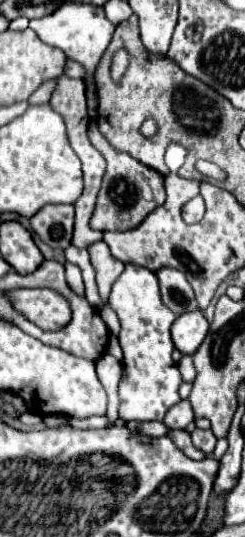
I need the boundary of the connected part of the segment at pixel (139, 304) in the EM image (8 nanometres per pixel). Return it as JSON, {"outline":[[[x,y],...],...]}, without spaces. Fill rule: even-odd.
{"outline":[[[125,264],[125,270],[115,280],[107,304],[115,310],[121,322],[119,344],[123,348],[123,362],[127,366],[127,378],[119,384],[119,418],[125,422],[149,422],[163,420],[165,412],[181,400],[179,386],[183,384],[181,372],[173,362],[173,340],[169,328],[177,318],[171,310],[161,302],[157,276],[137,264]]]}

